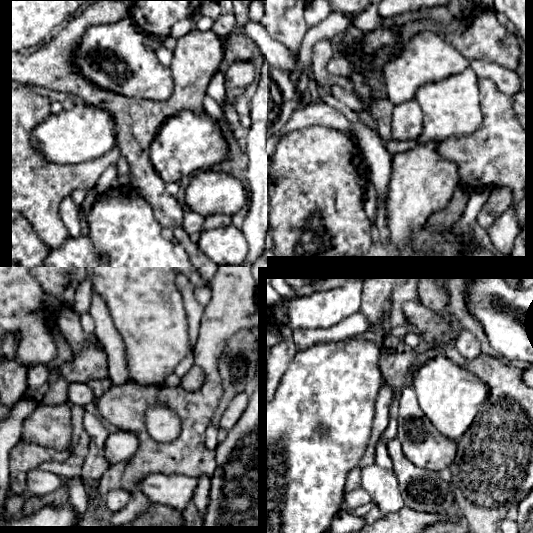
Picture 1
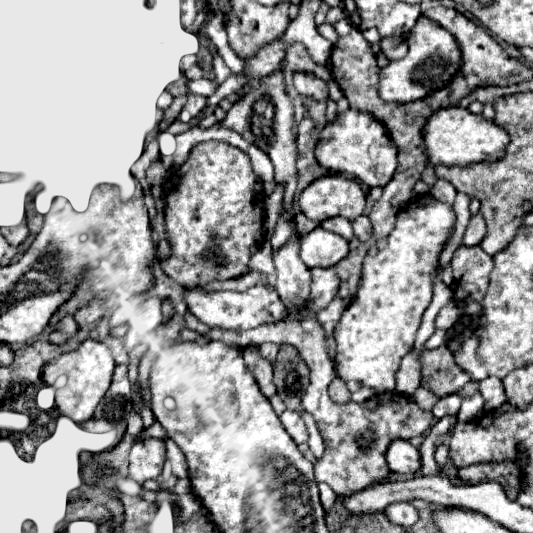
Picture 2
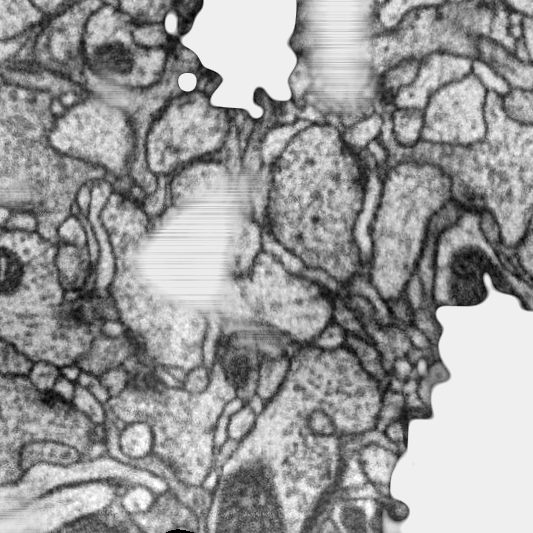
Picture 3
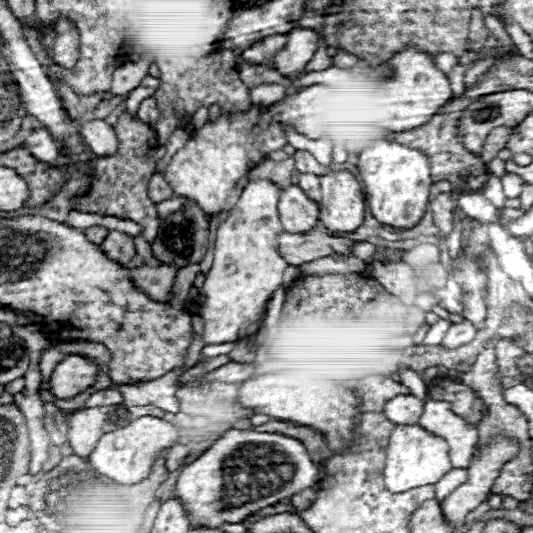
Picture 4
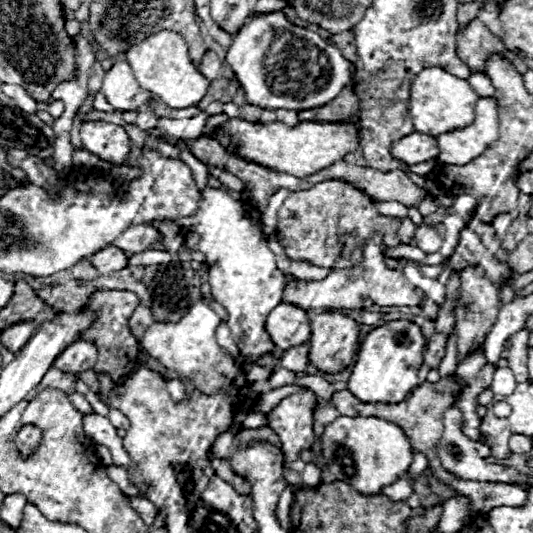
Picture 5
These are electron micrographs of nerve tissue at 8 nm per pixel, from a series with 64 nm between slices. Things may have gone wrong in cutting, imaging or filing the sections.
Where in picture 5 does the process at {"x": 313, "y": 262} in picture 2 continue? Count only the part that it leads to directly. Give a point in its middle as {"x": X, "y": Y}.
{"x": 288, "y": 325}

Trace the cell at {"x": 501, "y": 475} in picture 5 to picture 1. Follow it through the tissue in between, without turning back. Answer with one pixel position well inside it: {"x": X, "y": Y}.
{"x": 113, "y": 56}

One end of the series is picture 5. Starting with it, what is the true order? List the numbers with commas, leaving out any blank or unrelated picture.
5, 4, 3, 2, 1

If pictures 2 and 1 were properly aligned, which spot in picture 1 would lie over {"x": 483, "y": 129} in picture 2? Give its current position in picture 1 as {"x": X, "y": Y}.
{"x": 65, "y": 122}

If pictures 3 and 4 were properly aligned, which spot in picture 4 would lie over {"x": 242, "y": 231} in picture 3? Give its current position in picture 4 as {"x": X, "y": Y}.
{"x": 298, "y": 248}

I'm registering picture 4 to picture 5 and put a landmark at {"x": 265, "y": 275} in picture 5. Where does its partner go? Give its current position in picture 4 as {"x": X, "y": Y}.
{"x": 274, "y": 258}

